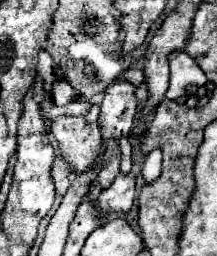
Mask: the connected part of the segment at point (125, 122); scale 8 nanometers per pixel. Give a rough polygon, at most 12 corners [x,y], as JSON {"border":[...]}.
{"border":[[107,86],[101,134],[129,136],[135,122],[135,86]]}

